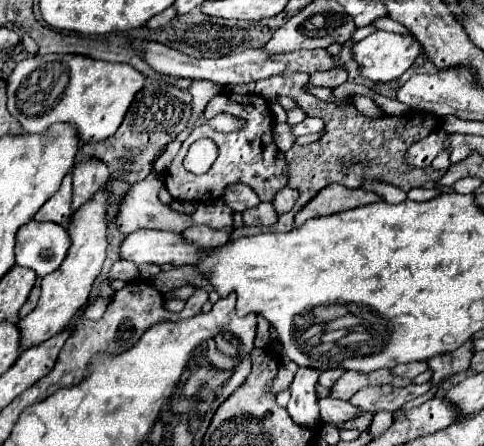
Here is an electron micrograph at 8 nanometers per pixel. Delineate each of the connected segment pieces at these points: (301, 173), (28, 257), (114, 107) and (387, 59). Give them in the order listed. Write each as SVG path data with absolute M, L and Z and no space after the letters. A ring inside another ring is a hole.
M304 73L296 75L276 75L270 79L262 79L256 83L256 93L264 99L272 99L278 95L288 95L298 99L298 105L314 117L324 119L326 123L326 131L318 141L307 145L295 145L286 151L286 161L290 165L290 179L288 185L298 189L300 197L296 201L296 205L288 211L282 213L278 217L278 223L274 223L272 227L264 229L264 231L290 231L294 229L294 215L318 193L322 191L326 185L330 183L342 183L346 187L360 187L364 181L380 181L380 183L388 183L394 187L400 187L402 191L410 191L414 187L420 187L424 181L438 181L444 171L436 171L432 167L424 167L424 169L414 169L412 165L406 163L406 151L412 143L428 137L432 131L438 129L440 119L420 111L412 111L412 113L404 113L403 115L384 115L378 119L370 119L362 113L356 111L354 105L336 105L336 103L326 103L320 101L308 93L304 93L302 85L306 81Z
M30 221L16 235L16 265L36 271L42 279L62 265L68 247L70 237L62 225Z
M34 55L22 59L8 77L8 111L14 115L26 133L46 135L52 123L70 123L76 127L80 143L98 143L114 135L120 127L134 95L142 89L146 77L126 63L94 61L82 55Z
M376 31L354 43L352 49L356 63L360 65L360 75L374 83L398 79L422 53L422 47L414 37L388 31Z

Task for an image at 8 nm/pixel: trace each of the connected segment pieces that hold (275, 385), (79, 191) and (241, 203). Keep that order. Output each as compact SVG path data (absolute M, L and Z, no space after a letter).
M282 359L280 367L278 367L278 373L276 373L274 381L270 383L270 393L272 395L278 395L278 393L286 391L290 387L296 371L298 371L298 365L296 363L292 363L290 359Z
M86 159L78 163L72 171L72 213L70 217L84 205L88 203L100 187L106 185L108 181L108 167L104 163L98 163L94 159Z
M242 183L230 185L230 187L224 191L224 197L222 197L222 199L228 203L228 207L230 207L232 211L238 211L238 213L242 213L242 211L246 211L246 209L250 209L250 207L256 207L256 205L260 203L258 195L256 195L248 185L242 185Z

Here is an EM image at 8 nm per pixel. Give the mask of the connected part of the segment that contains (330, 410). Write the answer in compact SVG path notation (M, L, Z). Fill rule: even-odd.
M332 397L318 399L318 407L320 407L322 421L326 425L340 425L340 423L360 415L360 411L356 407L352 407L350 401L340 401L340 399L332 399Z

